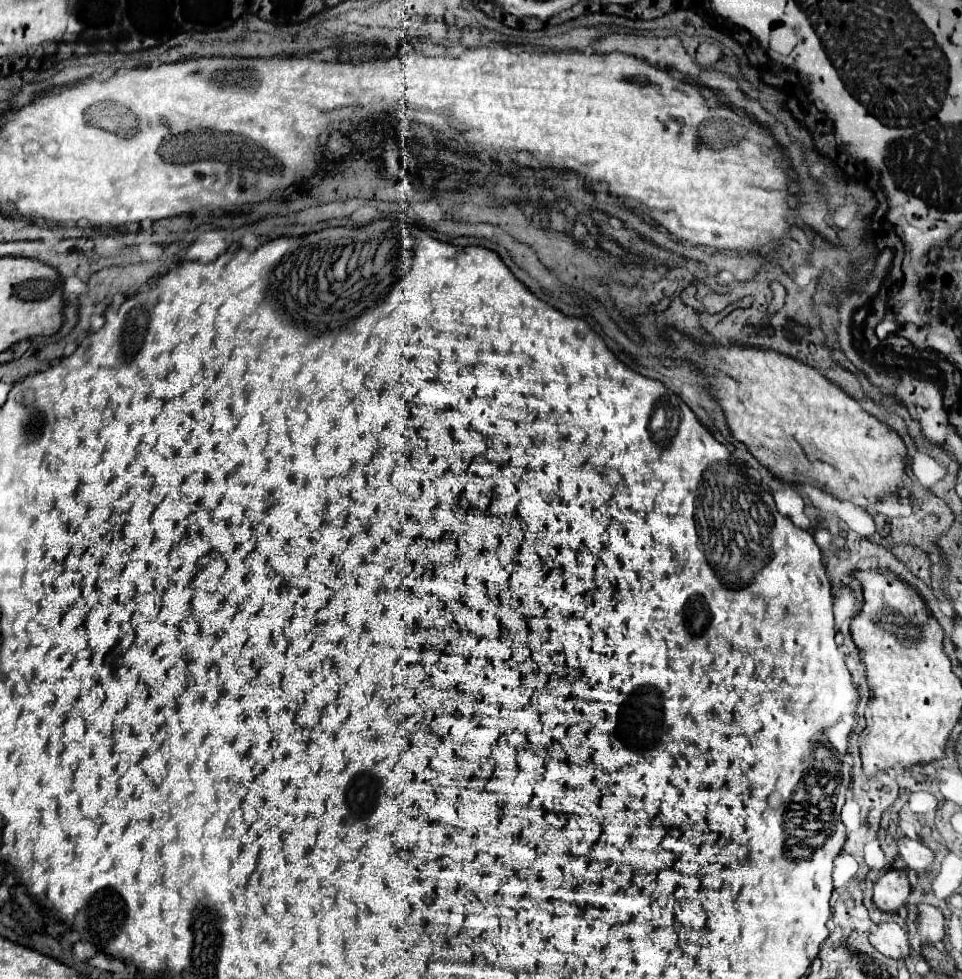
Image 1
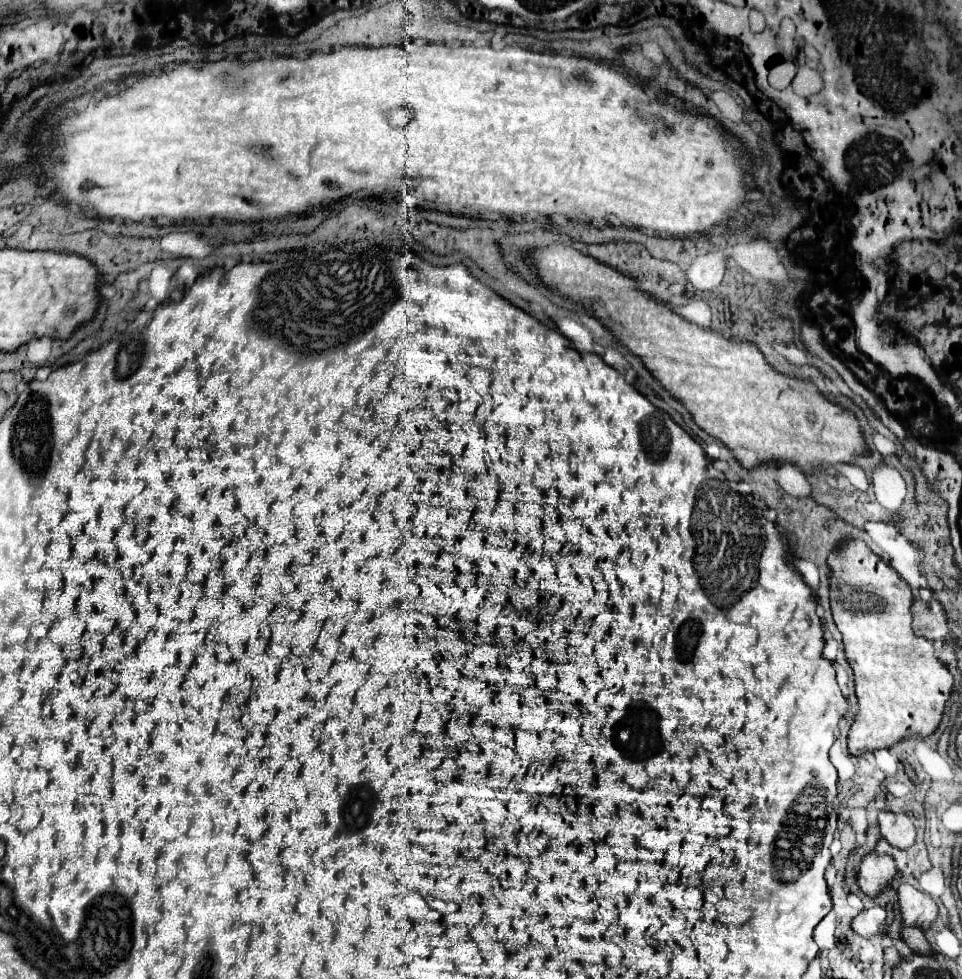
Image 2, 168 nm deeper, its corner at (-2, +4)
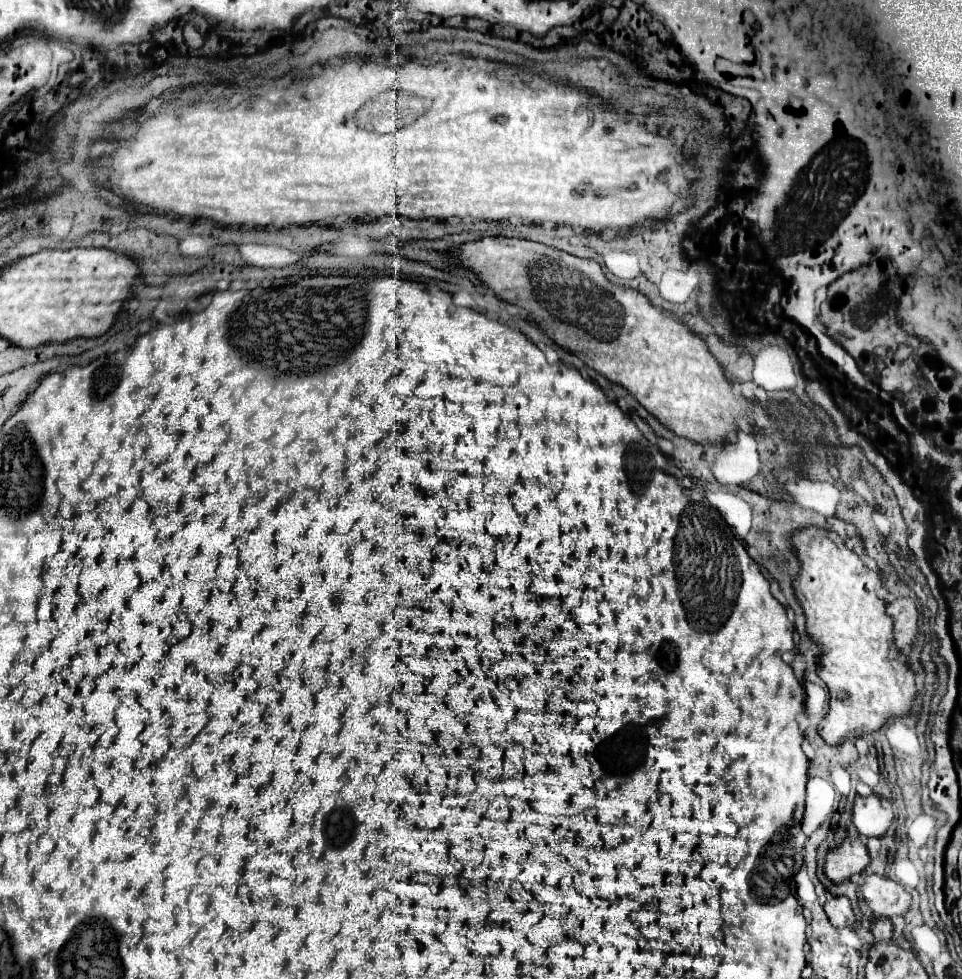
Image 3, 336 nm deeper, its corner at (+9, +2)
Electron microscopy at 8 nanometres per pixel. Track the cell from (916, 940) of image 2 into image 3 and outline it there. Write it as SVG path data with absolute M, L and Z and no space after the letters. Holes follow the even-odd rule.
M874 916L872 926L870 926L870 932L874 934L876 940L886 940L886 942L890 942L890 940L892 940L892 922L890 922L888 918Z

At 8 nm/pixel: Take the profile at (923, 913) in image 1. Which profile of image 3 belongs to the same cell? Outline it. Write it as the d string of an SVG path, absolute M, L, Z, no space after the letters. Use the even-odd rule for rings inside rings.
M870 874L860 886L862 900L872 908L876 916L904 916L910 906L910 894L890 878Z

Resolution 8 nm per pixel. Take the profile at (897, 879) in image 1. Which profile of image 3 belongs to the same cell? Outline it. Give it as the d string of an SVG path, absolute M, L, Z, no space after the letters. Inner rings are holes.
M844 840L826 854L824 874L832 882L844 882L852 874L860 874L870 862L870 854L862 840Z

